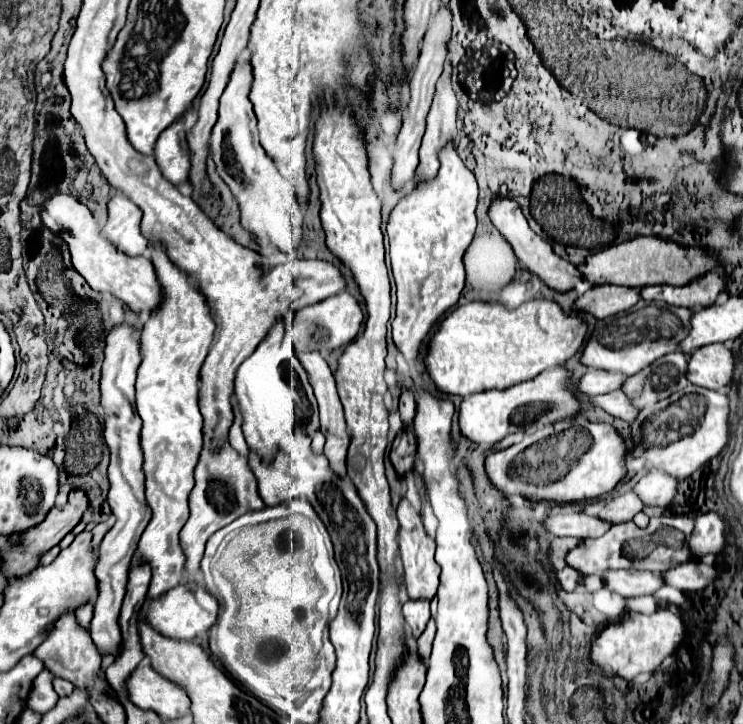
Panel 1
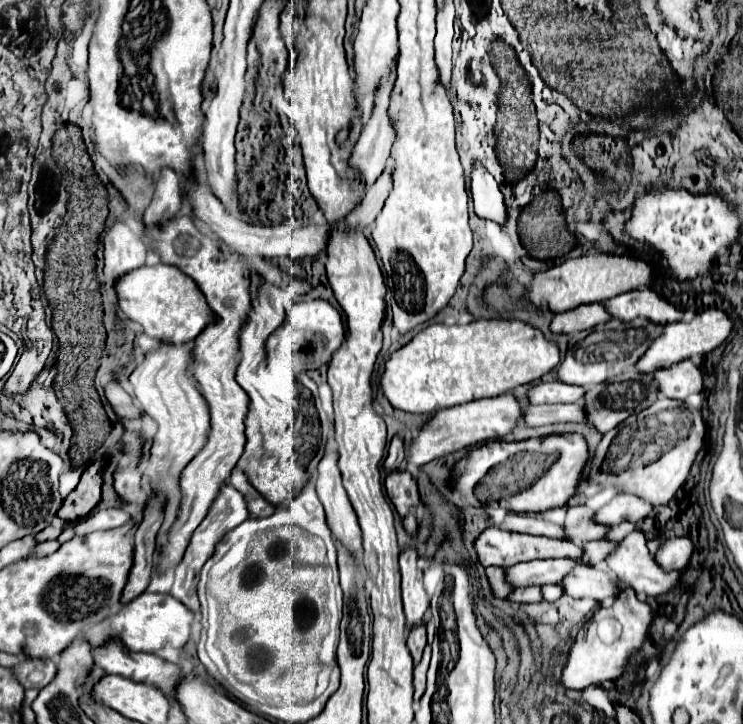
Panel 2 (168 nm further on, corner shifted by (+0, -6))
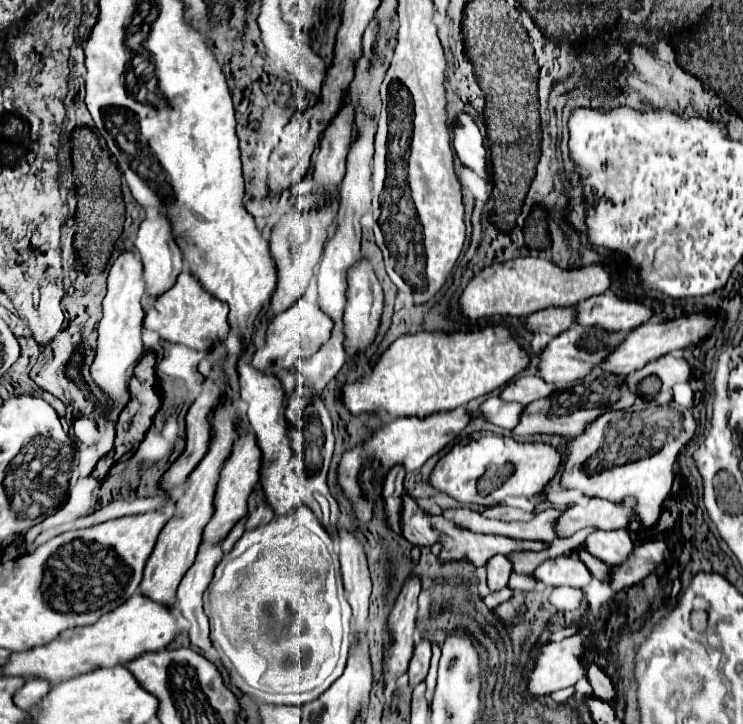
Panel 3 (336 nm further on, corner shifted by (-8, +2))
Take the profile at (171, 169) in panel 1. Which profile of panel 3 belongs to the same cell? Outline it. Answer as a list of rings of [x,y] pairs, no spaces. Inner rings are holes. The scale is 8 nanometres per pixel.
[[[163,217],[145,219],[139,227],[135,247],[137,247],[137,251],[141,255],[141,263],[143,263],[145,297],[155,299],[173,287],[177,275],[183,269],[183,259],[179,255],[179,247],[175,247],[175,239],[171,239],[171,223],[167,223],[167,219],[163,219]]]

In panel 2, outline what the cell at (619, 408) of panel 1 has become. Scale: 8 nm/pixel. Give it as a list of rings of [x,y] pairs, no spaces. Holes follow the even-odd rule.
[[[585,403],[575,405],[527,405],[525,407],[525,423],[529,427],[575,421],[585,423]]]

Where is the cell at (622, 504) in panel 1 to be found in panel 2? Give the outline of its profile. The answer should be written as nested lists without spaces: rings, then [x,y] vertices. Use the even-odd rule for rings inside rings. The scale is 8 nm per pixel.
[[[585,505],[569,507],[567,517],[565,517],[565,529],[571,535],[569,539],[577,541],[577,543],[583,543],[583,541],[601,539],[603,535],[607,535],[611,527],[591,521],[593,517],[595,517],[595,513],[591,509],[587,509]]]

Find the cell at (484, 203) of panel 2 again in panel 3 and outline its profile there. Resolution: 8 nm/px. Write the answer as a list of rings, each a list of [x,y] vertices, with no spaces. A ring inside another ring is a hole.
[[[459,113],[457,123],[453,127],[453,149],[459,161],[473,171],[477,171],[479,177],[485,181],[487,177],[487,147],[485,139],[475,125],[475,121],[467,113]]]

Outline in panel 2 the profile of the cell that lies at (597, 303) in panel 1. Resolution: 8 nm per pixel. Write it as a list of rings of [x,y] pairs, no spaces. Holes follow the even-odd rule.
[[[589,303],[569,309],[565,313],[557,313],[551,321],[551,331],[555,333],[575,333],[583,329],[591,329],[599,323],[609,321],[611,315],[603,303]]]

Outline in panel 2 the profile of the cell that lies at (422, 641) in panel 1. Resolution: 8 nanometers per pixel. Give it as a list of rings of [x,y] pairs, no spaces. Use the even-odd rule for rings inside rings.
[[[426,645],[423,651],[422,658],[419,663],[414,666],[413,670],[413,685],[414,685],[414,693],[413,700],[415,703],[415,707],[417,707],[417,701],[421,699],[421,695],[423,695],[423,691],[426,689],[426,676],[427,670],[429,668],[430,659],[431,659],[431,646]]]

